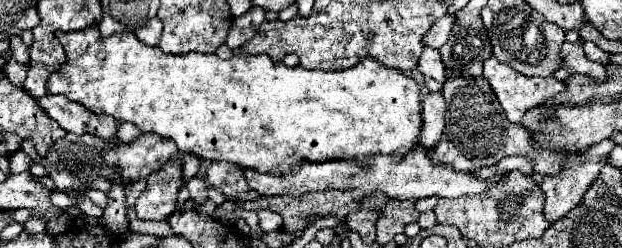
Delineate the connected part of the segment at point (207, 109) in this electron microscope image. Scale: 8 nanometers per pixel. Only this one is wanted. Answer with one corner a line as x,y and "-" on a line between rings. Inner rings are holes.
86,27
80,31
70,31
70,33
60,30
55,32
58,41
62,43
64,51
66,51
66,63
54,71
48,81
46,81
46,95
56,95
62,93
66,95
70,101
76,101
88,109
92,109
94,113
106,113
112,115
114,119
118,119
120,123
132,123
136,125
142,133
156,133
162,139
172,139
178,147
180,153
192,153
198,155
206,161
228,161
234,163
238,167
244,169
254,169
260,173
272,173
272,175
290,175
294,169
298,169
304,161
312,161
312,163
322,163
322,161
330,161
330,159
356,159
358,163
366,165
366,161
372,155
396,155
396,157
406,157
408,153
412,153
414,149
424,149
426,153
430,153
430,149
420,145
420,129
422,129
422,107
420,107
420,87
418,83
396,71
396,69
388,69
384,65
378,65
378,61
374,59
362,59
358,65
346,69
346,71
310,71
304,67
286,67
284,63
274,63
268,55
244,55
244,53
234,53
232,59
220,59
218,55
204,55
204,53
186,53
186,55
168,55
162,53
158,47
150,47
150,45
142,45
134,33
114,33
110,37
102,37
98,27

